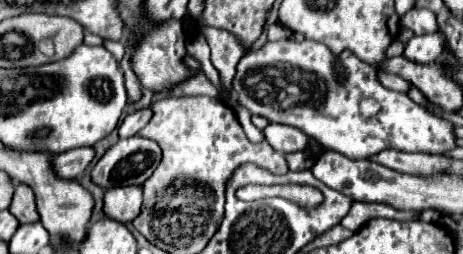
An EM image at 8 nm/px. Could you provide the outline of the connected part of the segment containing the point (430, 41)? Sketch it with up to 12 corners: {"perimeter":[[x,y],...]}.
{"perimeter":[[442,32],[414,36],[404,56],[418,64],[442,58],[446,36]]}

